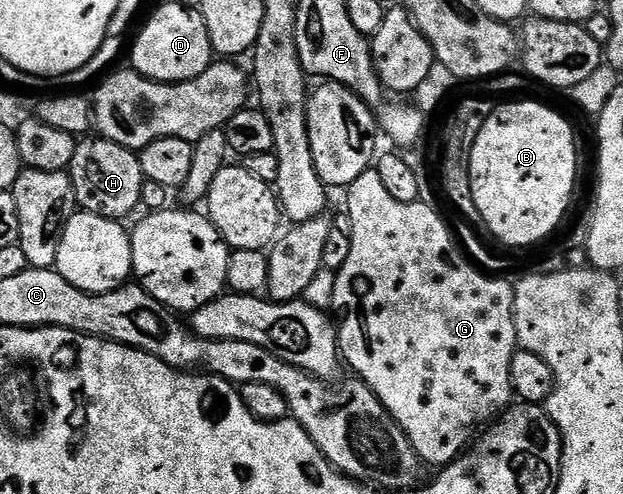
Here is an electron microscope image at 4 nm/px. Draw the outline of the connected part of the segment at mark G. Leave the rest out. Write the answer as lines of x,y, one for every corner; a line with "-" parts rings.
369,167
347,189
349,197
345,200
344,211
351,218
351,254
347,254
347,262
335,276
335,288
332,307
338,308
345,317
339,320
339,351
342,361
354,368
356,375
373,391
382,406
393,416
395,422
405,432
411,446
417,451
418,458
426,465
444,466
452,464
472,445
479,430
514,403
515,393
511,382
511,358
519,350
515,318
513,317
514,285
508,284
505,278
494,278
486,274
469,259
464,251
457,249
445,220
426,202
395,202
391,193
383,187
376,167

